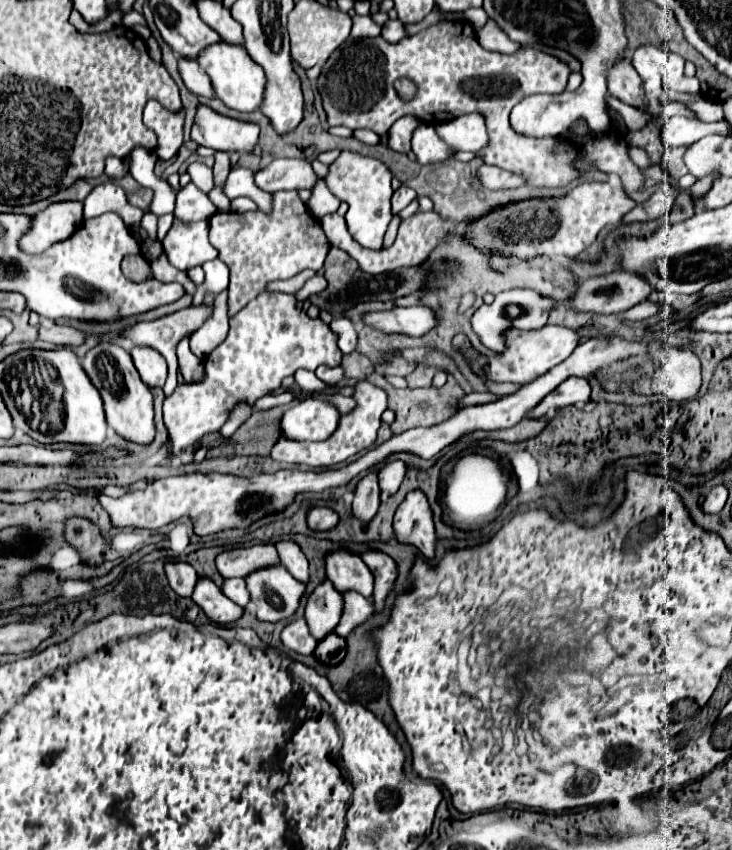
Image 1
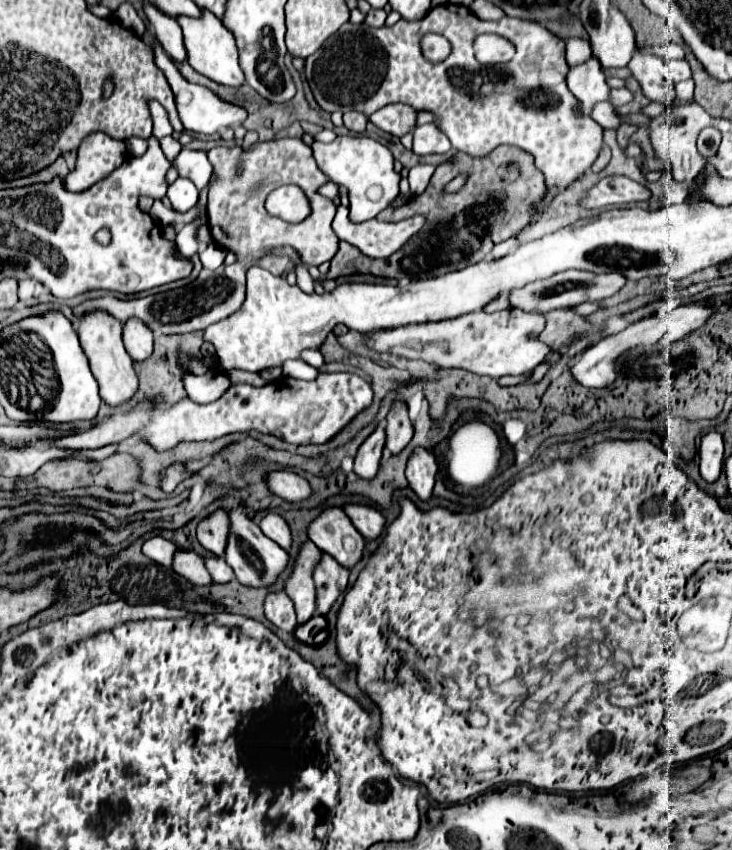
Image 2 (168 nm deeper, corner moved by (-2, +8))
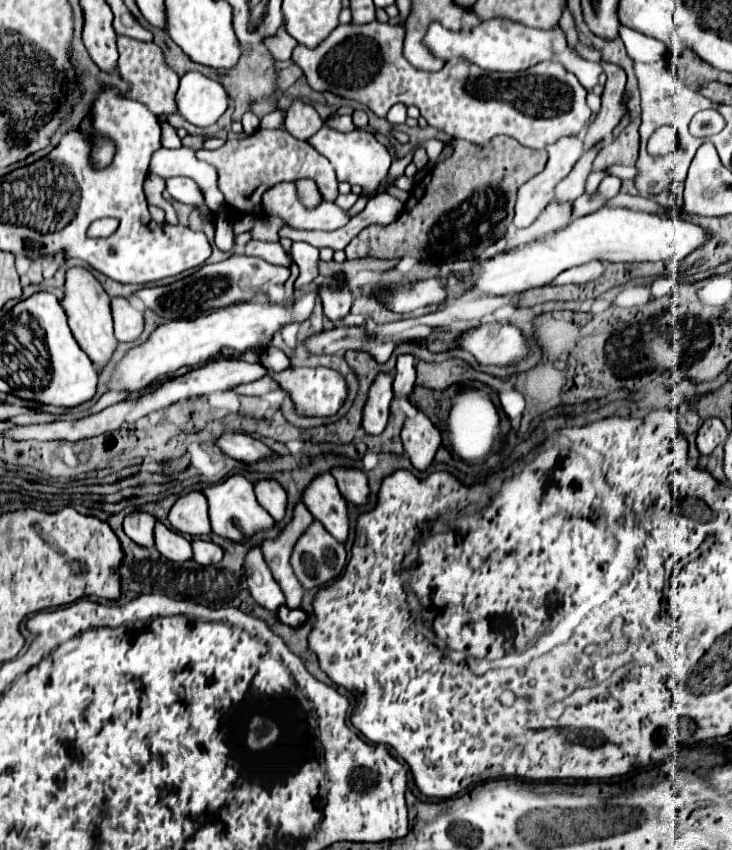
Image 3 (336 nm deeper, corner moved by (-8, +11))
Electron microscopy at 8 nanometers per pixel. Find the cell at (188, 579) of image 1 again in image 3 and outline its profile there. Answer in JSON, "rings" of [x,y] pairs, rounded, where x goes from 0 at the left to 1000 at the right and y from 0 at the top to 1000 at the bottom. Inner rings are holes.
{"rings":[[[180,604],[169,611],[169,627],[191,644],[205,644],[210,646],[210,618],[213,611],[202,604]]]}

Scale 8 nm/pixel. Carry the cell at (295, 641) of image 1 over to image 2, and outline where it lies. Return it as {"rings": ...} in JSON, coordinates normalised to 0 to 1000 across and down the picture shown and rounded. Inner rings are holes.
{"rings":[[[366,696],[363,699],[361,722],[374,736],[380,736],[383,741],[391,741],[396,746],[407,734],[402,711],[396,711],[396,704],[388,696]]]}

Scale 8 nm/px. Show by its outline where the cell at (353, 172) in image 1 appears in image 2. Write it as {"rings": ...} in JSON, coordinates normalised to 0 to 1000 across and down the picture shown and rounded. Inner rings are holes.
{"rings":[[[462,160],[451,169],[429,165],[426,179],[437,200],[454,214],[475,221],[478,259],[484,261],[508,259],[519,247],[530,245],[530,240],[544,231],[546,205],[538,200],[538,184],[525,169],[503,160]]]}

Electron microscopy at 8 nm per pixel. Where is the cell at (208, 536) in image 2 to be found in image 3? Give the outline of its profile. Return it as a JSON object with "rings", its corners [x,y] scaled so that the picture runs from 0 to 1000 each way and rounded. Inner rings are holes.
{"rings":[[[270,578],[249,582],[232,599],[230,611],[240,625],[257,627],[262,632],[290,627],[284,608],[284,587]]]}

